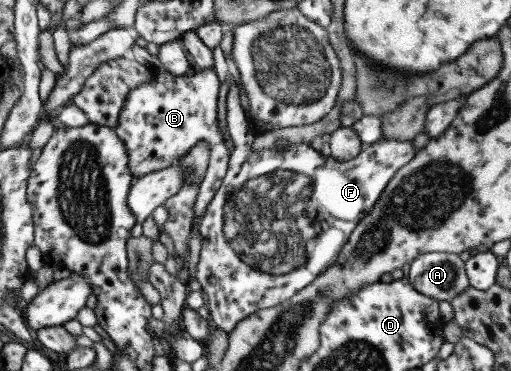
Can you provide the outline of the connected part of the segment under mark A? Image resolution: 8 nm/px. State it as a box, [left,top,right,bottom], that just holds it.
[407,252,469,300]

